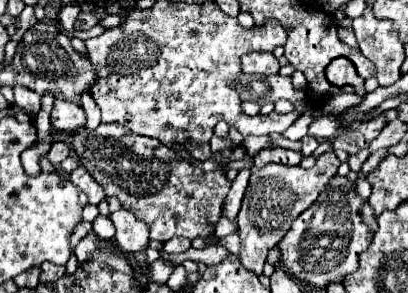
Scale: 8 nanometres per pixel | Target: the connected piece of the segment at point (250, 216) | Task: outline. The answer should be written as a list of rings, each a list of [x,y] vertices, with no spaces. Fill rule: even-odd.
[[[326,151],[316,159],[316,165],[312,169],[302,169],[300,165],[276,165],[270,163],[262,169],[252,169],[252,177],[246,189],[246,195],[242,199],[242,209],[236,217],[238,223],[238,235],[242,239],[242,249],[240,249],[240,263],[262,275],[264,263],[266,263],[266,253],[288,233],[292,221],[306,211],[316,197],[328,187],[328,181],[336,175],[340,165],[340,159],[336,157],[334,151]]]

